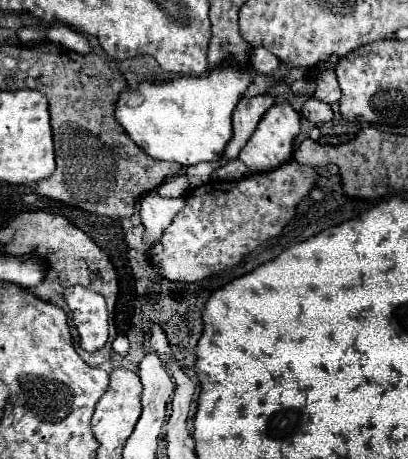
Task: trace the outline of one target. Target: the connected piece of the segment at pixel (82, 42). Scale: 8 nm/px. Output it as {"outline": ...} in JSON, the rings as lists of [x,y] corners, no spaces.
{"outline":[[[49,26],[45,30],[45,36],[49,36],[47,40],[51,40],[51,42],[73,48],[73,52],[81,52],[81,54],[91,54],[93,52],[89,40],[81,32],[69,28],[69,26]]]}

